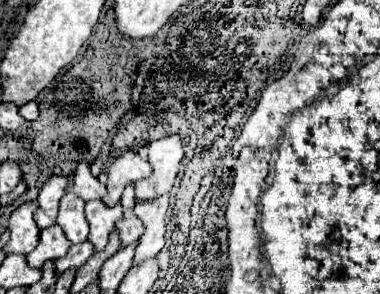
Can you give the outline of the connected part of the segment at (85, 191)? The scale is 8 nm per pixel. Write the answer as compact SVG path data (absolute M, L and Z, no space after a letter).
M81 161L75 169L75 177L73 177L73 185L69 187L69 191L73 191L75 195L79 195L83 201L91 201L91 199L103 199L105 195L105 185L91 175L89 163Z

